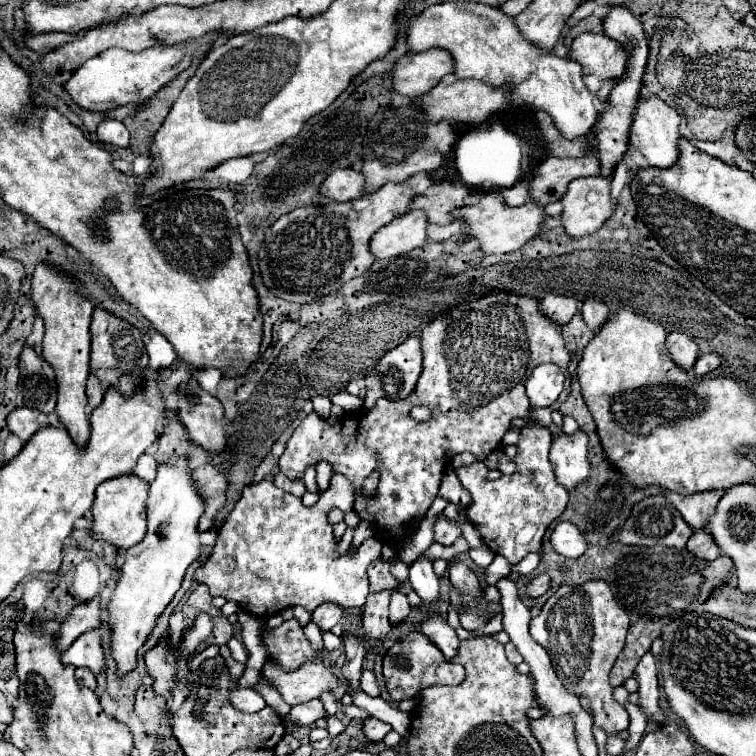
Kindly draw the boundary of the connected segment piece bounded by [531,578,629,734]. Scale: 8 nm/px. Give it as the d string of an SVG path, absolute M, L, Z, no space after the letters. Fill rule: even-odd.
M597 578L579 586L559 586L559 590L541 608L541 614L531 620L531 636L551 656L555 674L571 694L589 696L593 722L607 734L621 732L629 726L627 710L613 700L613 686L609 684L609 672L625 646L627 628L627 612L617 604L609 584Z

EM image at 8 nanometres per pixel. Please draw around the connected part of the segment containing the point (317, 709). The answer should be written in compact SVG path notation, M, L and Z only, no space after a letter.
M309 700L309 702L301 702L301 704L295 704L289 712L293 716L293 720L297 720L301 726L309 726L309 724L315 724L319 718L325 716L325 708L321 704L321 700Z

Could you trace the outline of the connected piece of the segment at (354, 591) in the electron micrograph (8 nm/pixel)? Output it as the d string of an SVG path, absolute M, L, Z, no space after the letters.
M338 473L332 475L329 488L313 508L303 506L301 498L277 488L271 480L249 484L219 528L213 554L195 572L195 580L207 584L211 596L223 596L261 620L293 606L303 606L307 612L313 612L321 602L335 602L345 610L359 610L367 598L367 566L381 556L381 542L371 538L375 534L371 522L361 520L351 546L361 544L365 538L369 540L341 556L333 526L327 522L331 508L351 510L355 494L349 478Z

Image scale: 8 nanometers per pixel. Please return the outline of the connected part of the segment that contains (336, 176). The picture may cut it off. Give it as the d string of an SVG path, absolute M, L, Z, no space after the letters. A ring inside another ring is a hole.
M353 168L335 170L319 188L323 196L333 198L335 202L355 200L365 194L365 176L363 172L357 172Z

